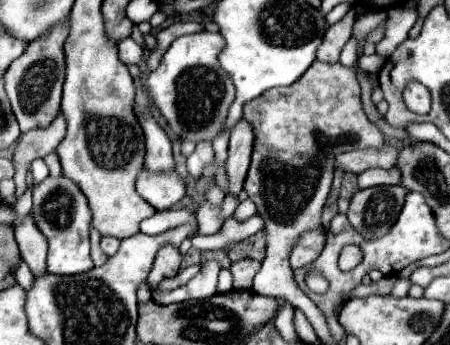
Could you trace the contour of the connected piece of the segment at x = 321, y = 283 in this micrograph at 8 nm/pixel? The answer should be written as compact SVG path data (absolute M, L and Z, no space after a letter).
M310 271L306 277L306 283L312 291L326 291L328 289L328 281L318 271Z

